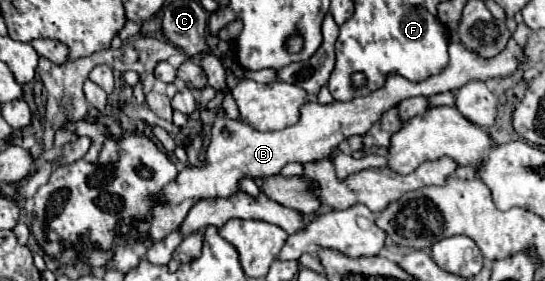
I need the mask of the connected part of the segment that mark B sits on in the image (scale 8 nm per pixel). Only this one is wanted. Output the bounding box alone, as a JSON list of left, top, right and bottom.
[116,38,522,242]

